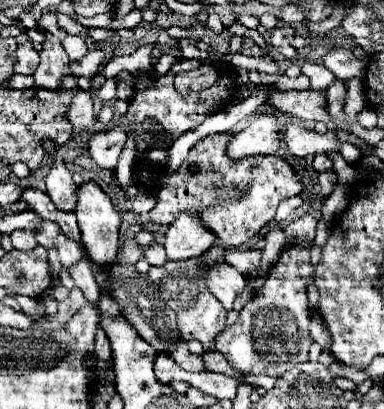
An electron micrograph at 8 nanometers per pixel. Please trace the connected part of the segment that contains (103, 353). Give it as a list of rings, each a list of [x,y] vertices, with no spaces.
[[[104,329],[96,331],[96,357],[102,361],[102,363],[98,363],[98,367],[102,367],[102,373],[104,373],[104,369],[108,369],[106,361],[112,357],[110,355],[110,341],[108,341]]]

